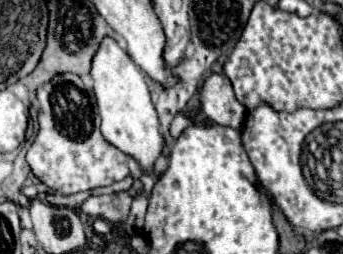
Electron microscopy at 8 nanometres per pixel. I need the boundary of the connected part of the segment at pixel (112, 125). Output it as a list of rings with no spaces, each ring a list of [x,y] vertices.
[[[105,38],[93,58],[91,78],[95,82],[95,98],[103,120],[103,138],[115,148],[119,148],[125,156],[137,160],[145,172],[151,172],[155,160],[163,156],[165,140],[159,132],[159,118],[151,102],[149,88],[141,68],[127,56],[127,52],[113,38]]]

